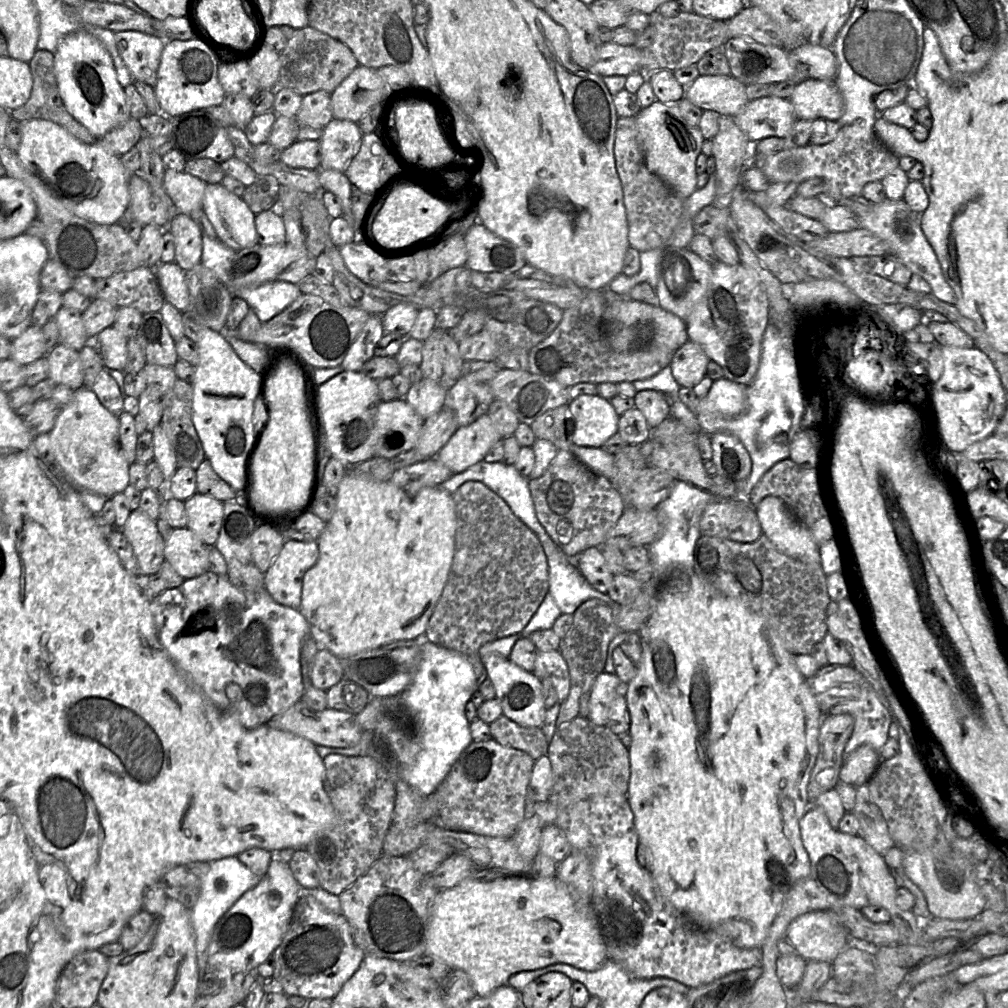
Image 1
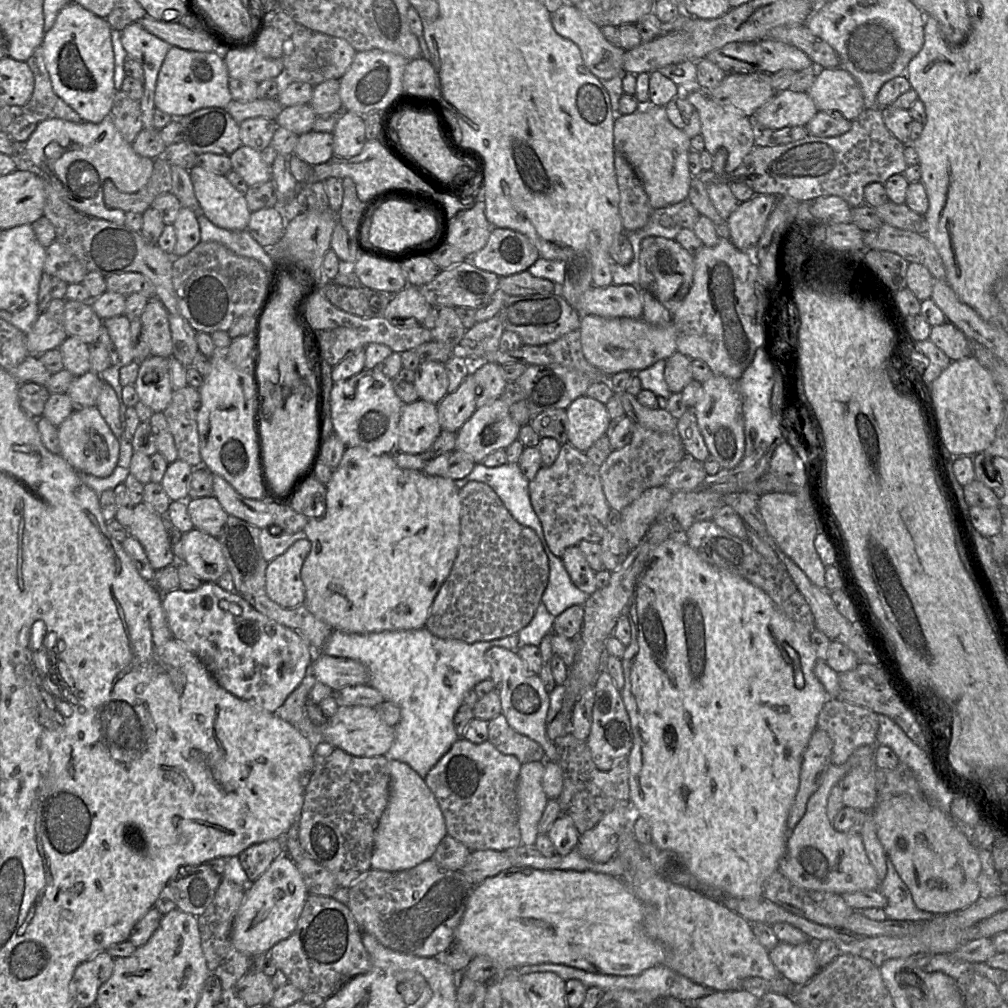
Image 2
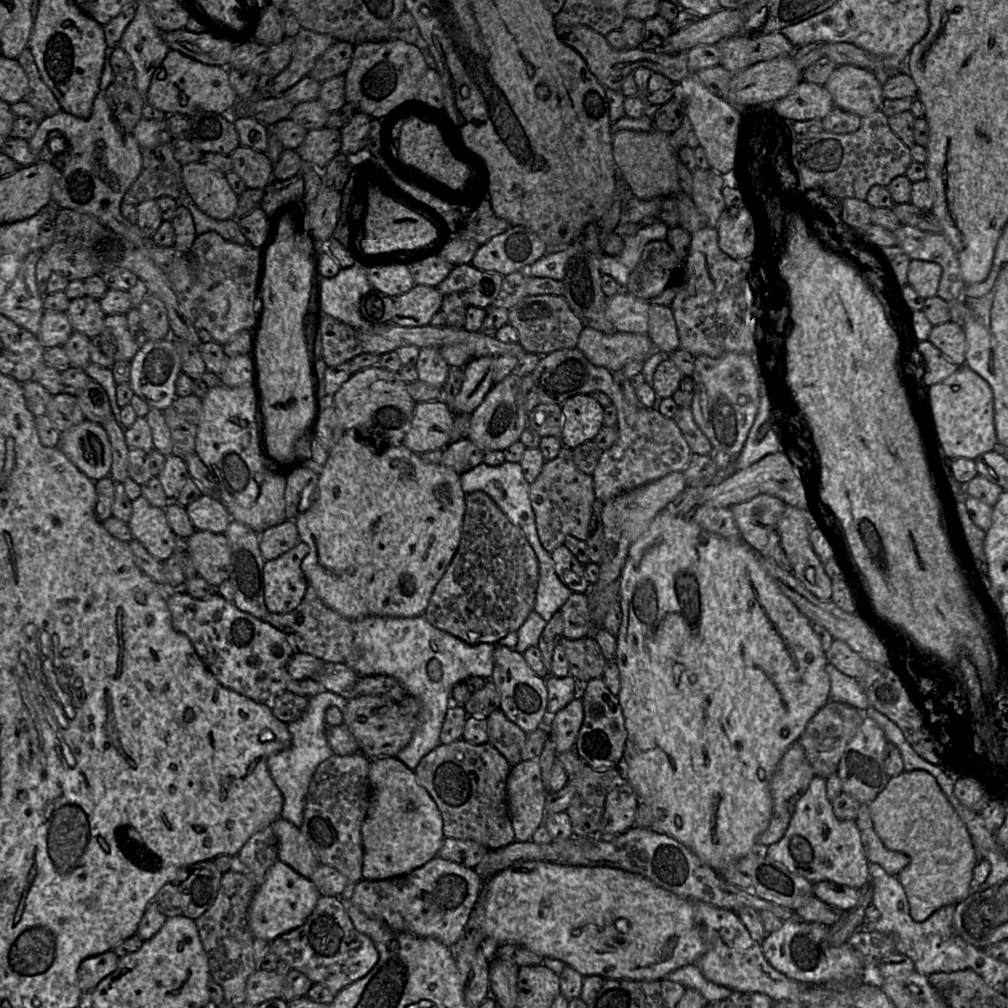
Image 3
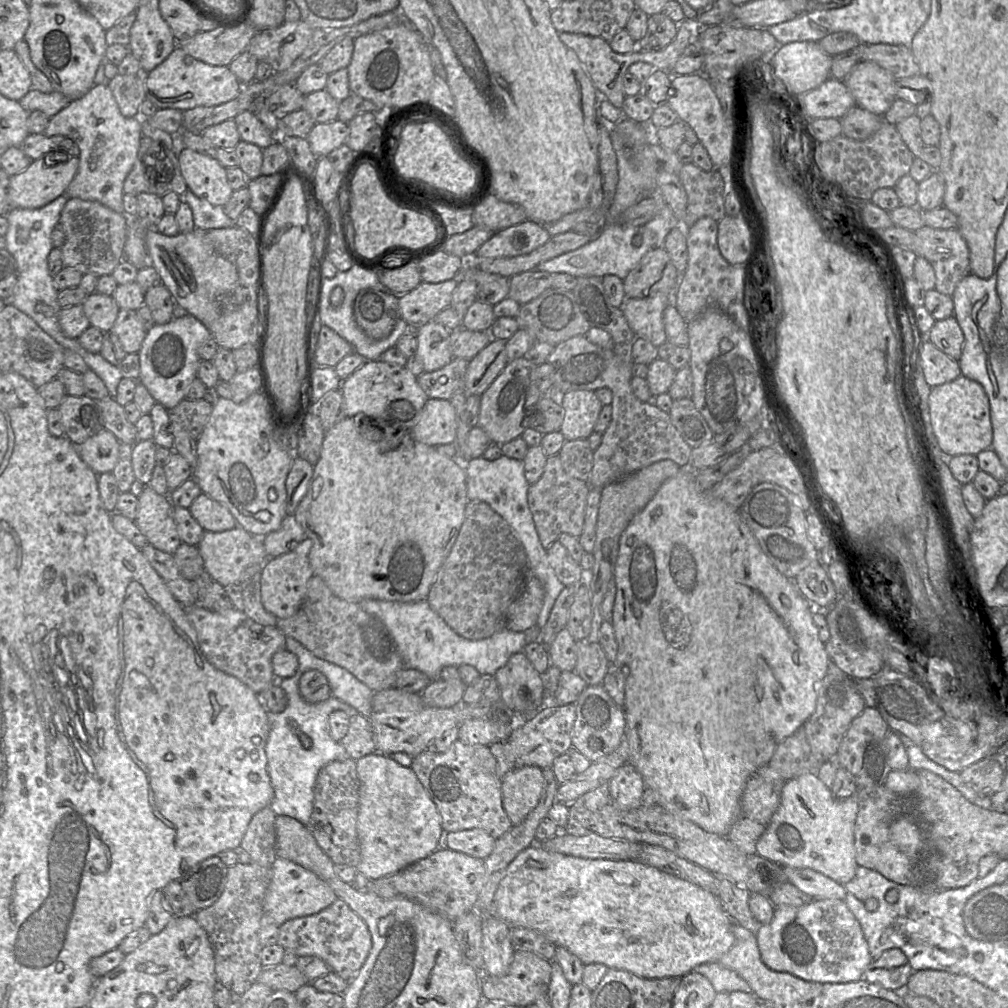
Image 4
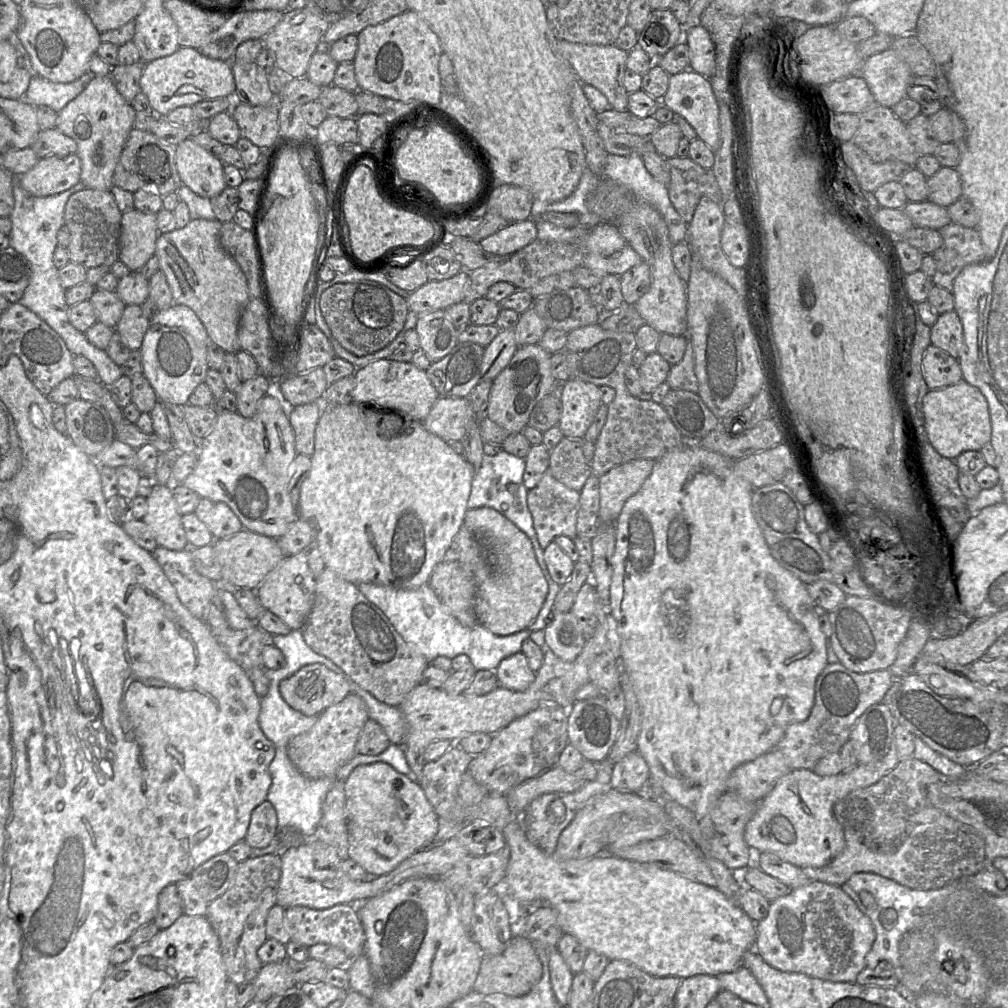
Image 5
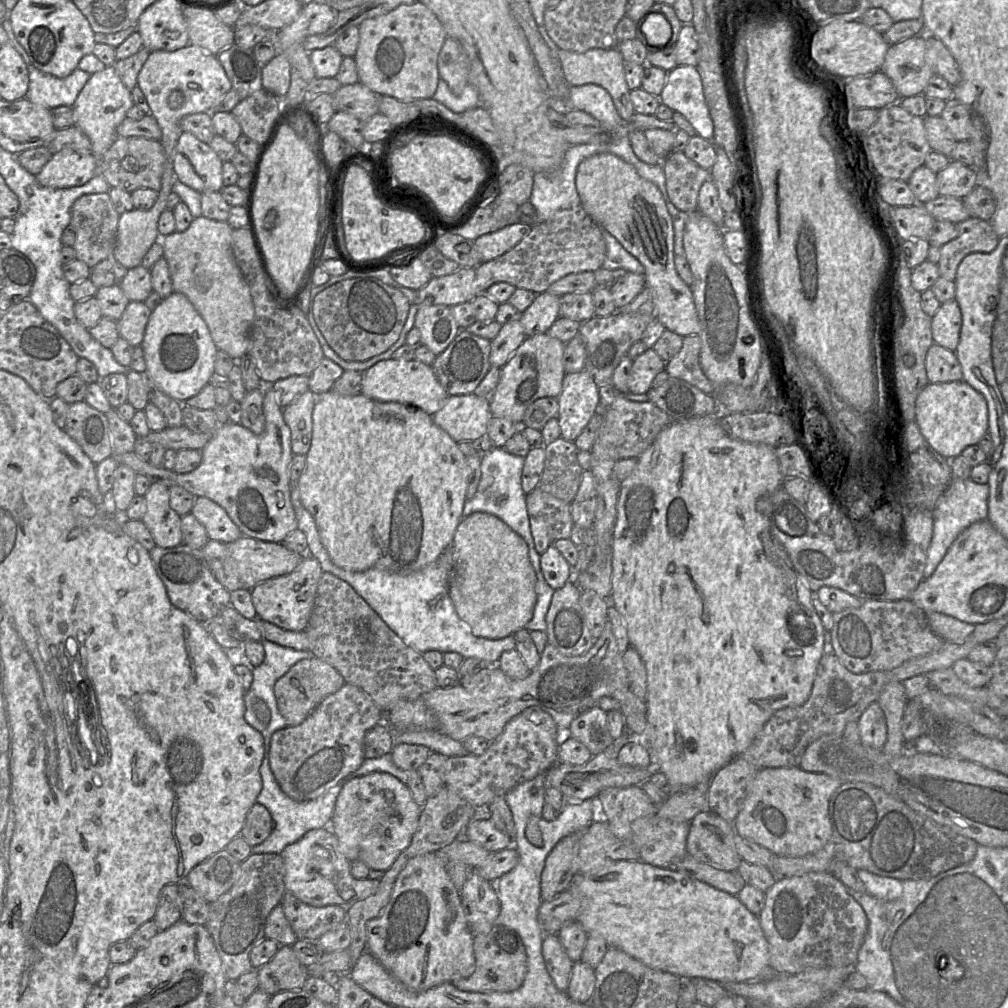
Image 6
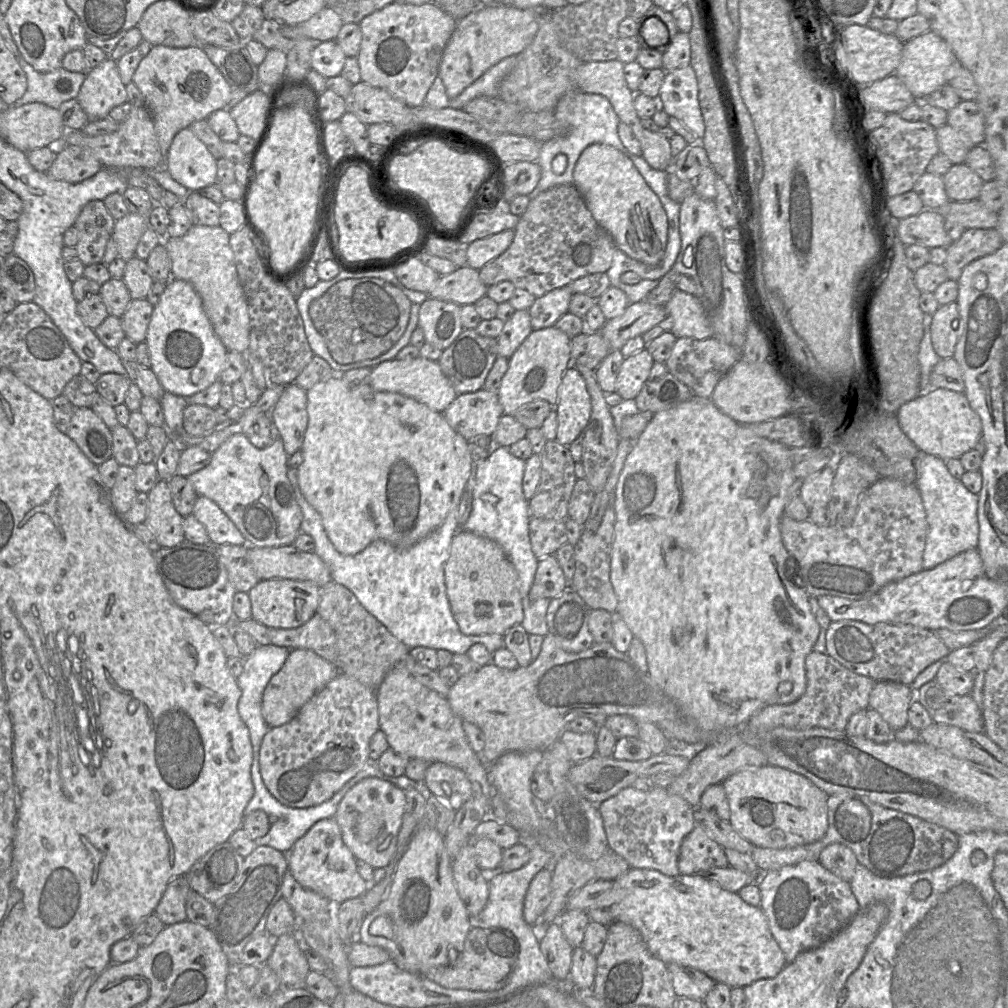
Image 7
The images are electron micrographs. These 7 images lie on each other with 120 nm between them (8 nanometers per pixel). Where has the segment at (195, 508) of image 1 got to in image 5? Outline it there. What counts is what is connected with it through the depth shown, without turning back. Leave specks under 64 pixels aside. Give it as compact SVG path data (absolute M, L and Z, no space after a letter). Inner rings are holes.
M202 497L194 513L208 527L214 540L229 537L243 529L239 518L221 501L215 502Z

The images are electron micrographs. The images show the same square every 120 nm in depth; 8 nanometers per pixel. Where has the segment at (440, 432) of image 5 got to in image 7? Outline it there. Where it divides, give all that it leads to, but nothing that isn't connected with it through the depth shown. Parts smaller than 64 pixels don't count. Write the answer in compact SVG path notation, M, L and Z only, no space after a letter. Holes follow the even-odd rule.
M482 388L458 394L442 414L450 427L469 442L477 435L492 436L504 412L497 393Z

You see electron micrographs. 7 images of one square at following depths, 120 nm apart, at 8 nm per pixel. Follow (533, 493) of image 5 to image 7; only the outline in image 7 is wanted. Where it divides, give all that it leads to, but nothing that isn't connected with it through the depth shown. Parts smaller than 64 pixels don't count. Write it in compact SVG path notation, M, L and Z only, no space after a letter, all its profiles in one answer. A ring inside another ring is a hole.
M531 517L529 536L532 550L539 560L546 556L555 555L561 546L568 543L567 530L563 520Z

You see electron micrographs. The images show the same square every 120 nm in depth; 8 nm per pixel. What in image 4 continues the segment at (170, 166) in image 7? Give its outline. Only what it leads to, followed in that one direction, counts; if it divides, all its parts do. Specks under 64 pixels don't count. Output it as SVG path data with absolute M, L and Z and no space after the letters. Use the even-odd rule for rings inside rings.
M179 147L178 160L187 189L215 206L224 206L233 192L223 167L214 157Z

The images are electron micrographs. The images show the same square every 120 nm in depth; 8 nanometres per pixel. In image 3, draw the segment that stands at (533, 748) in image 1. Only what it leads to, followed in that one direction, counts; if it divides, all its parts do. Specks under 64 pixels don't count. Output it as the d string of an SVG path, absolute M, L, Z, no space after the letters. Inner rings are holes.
M500 708L494 710L486 720L487 742L494 746L511 766L520 763L526 733L510 721Z

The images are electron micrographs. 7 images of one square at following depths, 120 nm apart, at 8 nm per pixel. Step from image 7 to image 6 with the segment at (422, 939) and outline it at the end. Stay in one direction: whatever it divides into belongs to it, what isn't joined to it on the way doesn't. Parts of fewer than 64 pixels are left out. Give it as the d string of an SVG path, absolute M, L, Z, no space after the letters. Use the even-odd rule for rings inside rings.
M426 853L416 856L410 859L403 870L398 875L395 884L393 886L389 902L382 909L380 914L370 919L366 924L366 938L367 938L367 950L370 952L383 967L390 972L395 978L403 983L409 989L422 992L430 988L436 987L443 983L452 983L454 980L467 978L471 976L476 968L474 950L473 950L473 933L466 921L464 910L462 907L459 891L455 888L452 880L450 879L448 872L445 869L445 864L436 856L435 853Z

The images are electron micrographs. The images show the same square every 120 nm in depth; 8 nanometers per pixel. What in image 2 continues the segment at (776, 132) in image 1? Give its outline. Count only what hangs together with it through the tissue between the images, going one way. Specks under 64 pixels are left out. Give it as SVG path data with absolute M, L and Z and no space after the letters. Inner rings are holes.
M790 89L776 92L774 97L759 108L752 120L759 131L773 131L784 127L806 126L818 113L807 92Z

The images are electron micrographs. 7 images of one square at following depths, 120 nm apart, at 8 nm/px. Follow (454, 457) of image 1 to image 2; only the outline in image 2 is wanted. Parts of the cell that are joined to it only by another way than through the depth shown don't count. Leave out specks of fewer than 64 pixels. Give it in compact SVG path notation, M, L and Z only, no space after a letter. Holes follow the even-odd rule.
M501 399L476 409L456 433L455 449L482 462L499 449L506 449L516 439L520 427L511 417L509 406Z

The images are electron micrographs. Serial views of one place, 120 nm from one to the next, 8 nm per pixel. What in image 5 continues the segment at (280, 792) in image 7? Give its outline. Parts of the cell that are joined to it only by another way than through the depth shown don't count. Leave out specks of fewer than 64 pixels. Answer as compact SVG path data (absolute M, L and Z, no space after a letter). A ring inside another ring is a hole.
M350 692L342 701L321 712L310 730L292 738L287 745L287 755L293 765L308 778L335 777L338 769L356 754L356 742L368 719L365 703L358 695Z

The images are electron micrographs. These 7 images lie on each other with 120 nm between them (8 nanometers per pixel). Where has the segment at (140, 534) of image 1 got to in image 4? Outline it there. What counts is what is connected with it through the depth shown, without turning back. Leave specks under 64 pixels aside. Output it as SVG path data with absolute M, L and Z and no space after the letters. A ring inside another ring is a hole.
M149 486L138 497L138 512L134 520L149 544L174 554L182 541L173 518L169 495L160 495Z

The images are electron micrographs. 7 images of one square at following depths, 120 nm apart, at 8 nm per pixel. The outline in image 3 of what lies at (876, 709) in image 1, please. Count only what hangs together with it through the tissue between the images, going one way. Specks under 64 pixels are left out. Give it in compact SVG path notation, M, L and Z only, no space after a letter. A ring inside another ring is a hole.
M831 699L817 711L798 739L815 775L826 779L830 775L837 773L841 757L863 723L864 718L863 711L849 704Z

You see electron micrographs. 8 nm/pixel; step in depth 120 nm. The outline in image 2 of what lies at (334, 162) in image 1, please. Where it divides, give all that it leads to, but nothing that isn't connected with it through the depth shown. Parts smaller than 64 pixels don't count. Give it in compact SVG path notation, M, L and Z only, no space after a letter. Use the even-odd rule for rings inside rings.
M343 111L332 134L335 157L351 158L358 155L366 142L364 116Z

